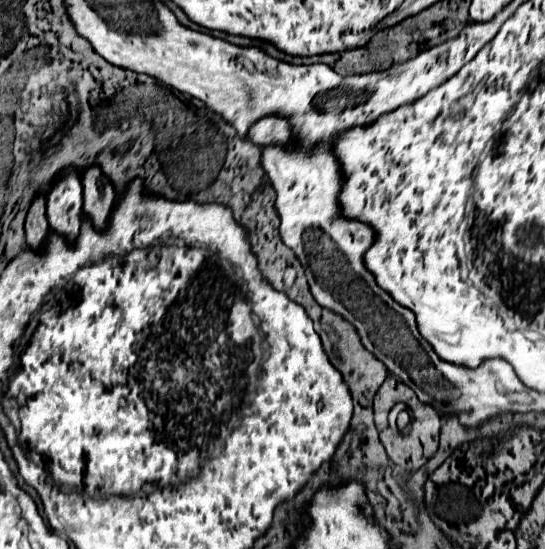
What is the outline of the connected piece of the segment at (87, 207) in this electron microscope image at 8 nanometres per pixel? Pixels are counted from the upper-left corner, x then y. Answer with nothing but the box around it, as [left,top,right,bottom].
[81,166,115,228]

